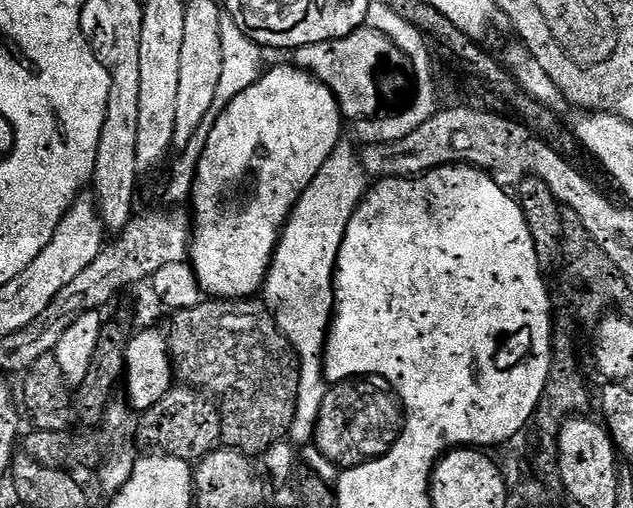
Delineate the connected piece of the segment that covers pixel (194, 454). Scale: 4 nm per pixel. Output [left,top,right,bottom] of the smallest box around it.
[137,386,221,462]

